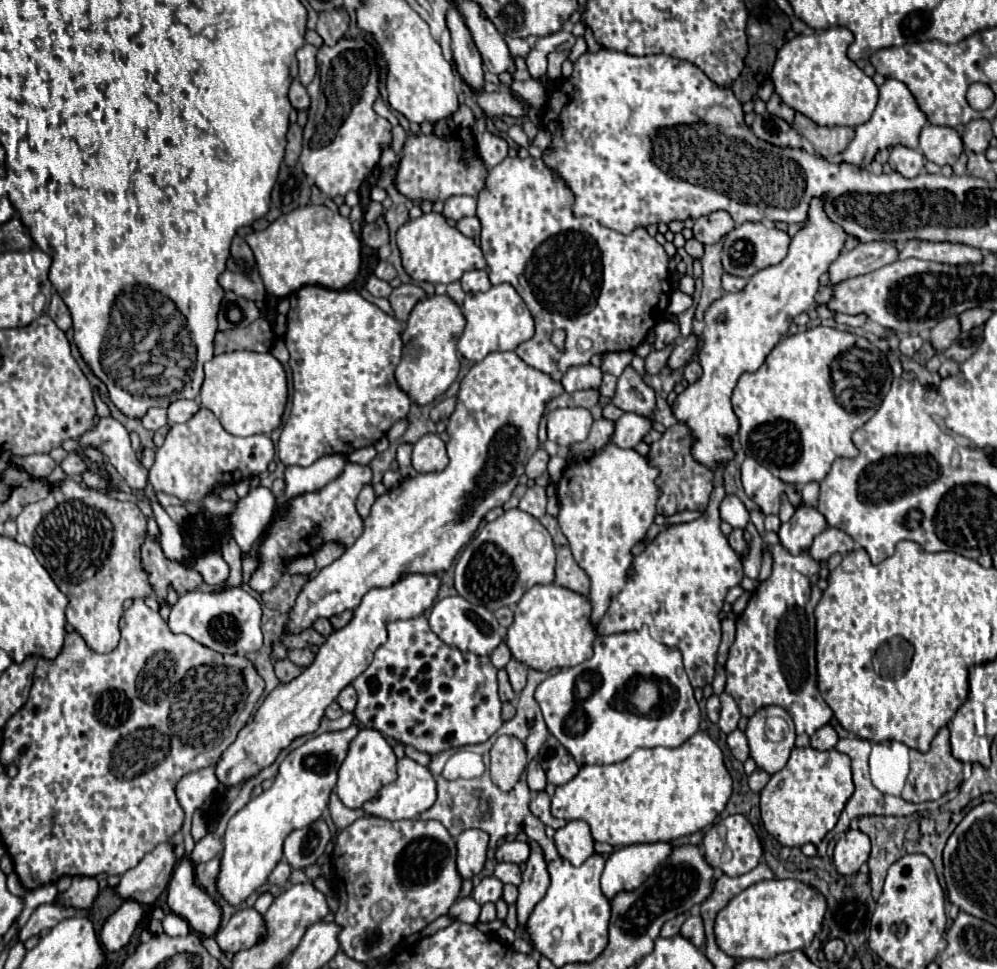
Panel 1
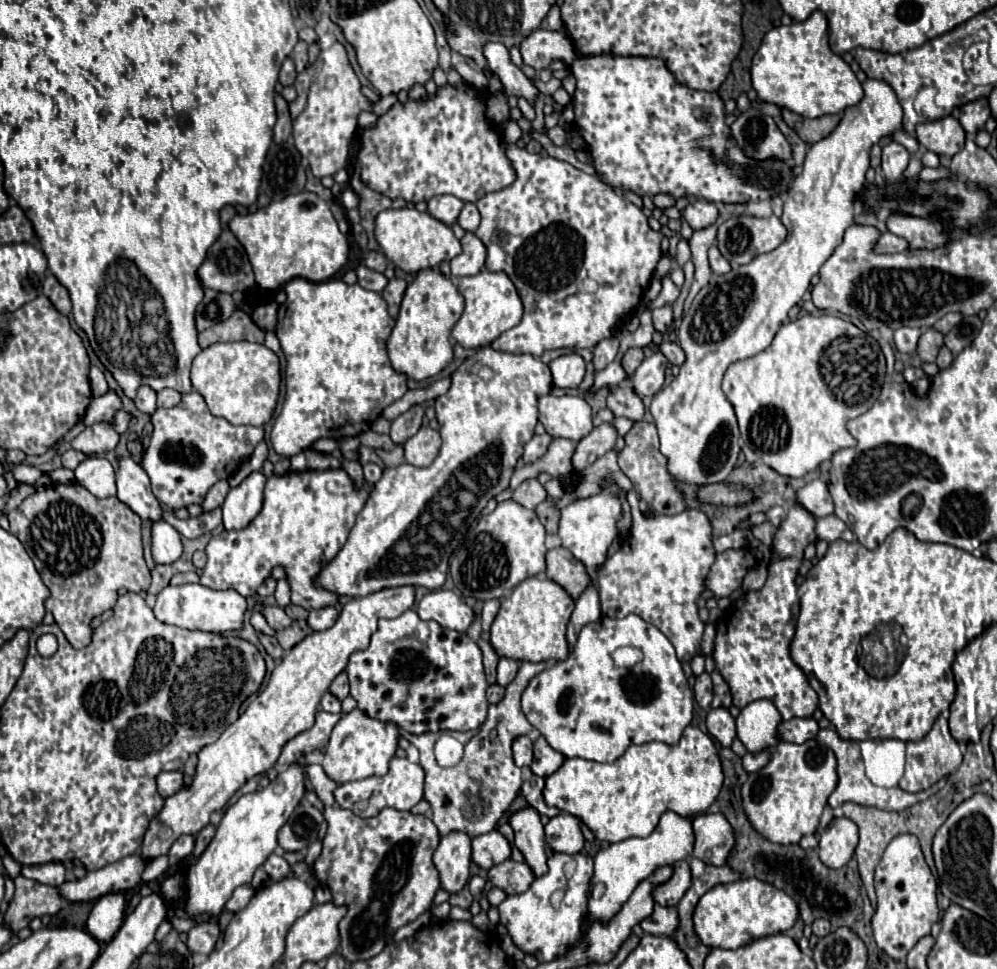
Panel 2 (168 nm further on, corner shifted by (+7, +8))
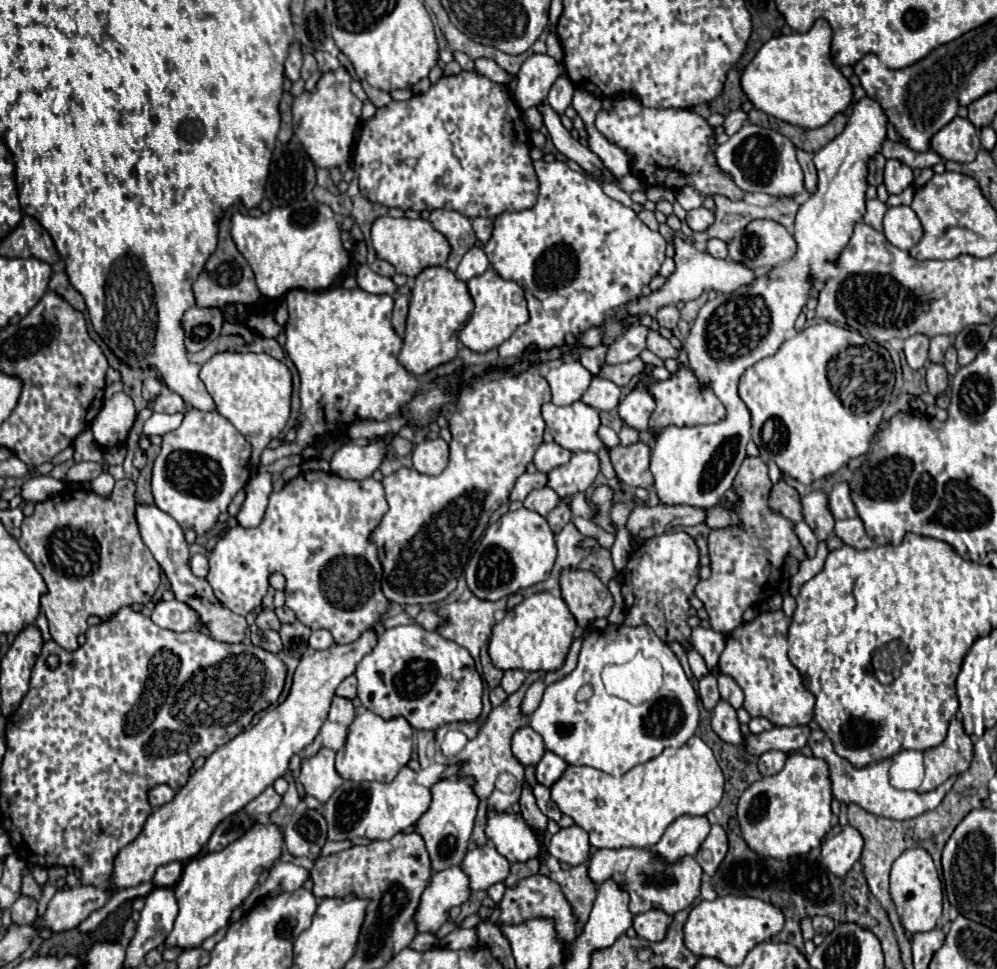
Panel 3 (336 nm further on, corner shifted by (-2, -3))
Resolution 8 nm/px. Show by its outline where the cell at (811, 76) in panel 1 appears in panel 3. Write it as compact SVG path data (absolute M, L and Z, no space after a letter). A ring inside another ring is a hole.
M819 18L805 34L771 38L761 46L741 76L741 86L753 106L769 116L801 128L821 128L853 104L853 86L831 60L831 26Z

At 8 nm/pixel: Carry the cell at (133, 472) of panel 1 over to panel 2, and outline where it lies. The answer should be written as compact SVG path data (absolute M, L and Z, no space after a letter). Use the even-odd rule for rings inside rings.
M130 457L120 459L120 469L116 477L118 493L116 497L128 505L142 521L162 521L162 507L150 489L150 479L144 473L142 465Z

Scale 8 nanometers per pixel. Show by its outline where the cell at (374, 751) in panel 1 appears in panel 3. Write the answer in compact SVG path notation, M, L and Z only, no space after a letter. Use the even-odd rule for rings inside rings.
M365 710L349 726L347 742L337 752L335 770L343 780L353 782L393 782L399 770L409 762L413 750L413 728L403 718L383 720L371 710Z

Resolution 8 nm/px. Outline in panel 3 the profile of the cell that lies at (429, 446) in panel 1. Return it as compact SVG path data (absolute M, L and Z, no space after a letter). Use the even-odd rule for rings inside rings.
M425 440L413 450L413 468L421 474L441 474L449 460L449 446L445 440Z

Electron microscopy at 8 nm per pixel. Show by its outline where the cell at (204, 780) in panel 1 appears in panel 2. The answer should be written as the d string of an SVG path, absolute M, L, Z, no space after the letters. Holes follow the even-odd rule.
M166 771L156 777L156 787L162 797L170 797L172 793L180 791L182 785L184 785L184 779L182 779L180 771Z

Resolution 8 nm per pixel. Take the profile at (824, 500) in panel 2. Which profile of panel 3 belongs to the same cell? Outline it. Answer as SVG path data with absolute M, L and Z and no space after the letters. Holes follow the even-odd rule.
M841 482L829 492L829 510L835 520L845 520L845 518L855 518L855 506L849 496L849 484Z

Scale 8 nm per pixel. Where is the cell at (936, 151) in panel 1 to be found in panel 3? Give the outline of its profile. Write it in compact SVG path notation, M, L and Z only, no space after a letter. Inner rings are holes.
M955 116L931 138L931 150L937 152L943 160L973 162L979 148L981 144L977 128L969 120L959 116Z

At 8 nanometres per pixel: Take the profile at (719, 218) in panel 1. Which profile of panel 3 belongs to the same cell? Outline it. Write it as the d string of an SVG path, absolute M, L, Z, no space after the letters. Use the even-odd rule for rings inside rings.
M697 208L687 212L687 224L693 232L705 232L705 228L709 228L709 224L713 224L713 212L709 212L707 208Z

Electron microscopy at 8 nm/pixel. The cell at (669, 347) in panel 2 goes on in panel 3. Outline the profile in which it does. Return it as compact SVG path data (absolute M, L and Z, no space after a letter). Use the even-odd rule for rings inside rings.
M649 330L649 336L647 336L647 350L651 350L661 360L669 360L669 358L679 360L681 356L679 348L675 348L669 340L665 340L659 332L653 332L653 330Z

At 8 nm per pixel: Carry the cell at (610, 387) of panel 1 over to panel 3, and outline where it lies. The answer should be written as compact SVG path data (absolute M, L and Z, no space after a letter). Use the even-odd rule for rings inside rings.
M637 324L629 328L621 338L617 338L607 352L607 364L621 364L629 362L635 356L639 356L645 350L645 340L647 340L647 328Z

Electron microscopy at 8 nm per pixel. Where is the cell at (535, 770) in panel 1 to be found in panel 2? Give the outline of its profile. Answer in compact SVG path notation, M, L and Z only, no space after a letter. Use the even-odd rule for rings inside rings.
M526 735L516 737L512 743L512 753L514 753L514 763L518 767L530 765L532 763L532 741Z

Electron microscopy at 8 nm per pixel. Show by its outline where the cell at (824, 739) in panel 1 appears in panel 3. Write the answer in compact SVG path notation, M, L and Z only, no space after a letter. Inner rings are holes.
M775 726L773 730L757 734L757 736L749 734L747 752L755 754L755 756L759 756L763 752L769 752L769 750L781 750L785 754L797 752L797 750L807 746L809 736L811 736L809 726L795 726L795 728Z

